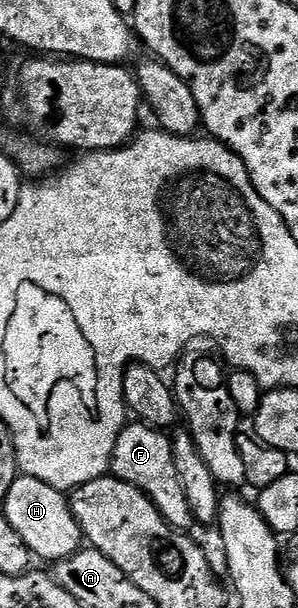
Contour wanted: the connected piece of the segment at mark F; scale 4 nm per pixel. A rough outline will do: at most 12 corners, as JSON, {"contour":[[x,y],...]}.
{"contour":[[124,425],[110,476],[140,489],[173,528],[196,524],[171,437]]}

